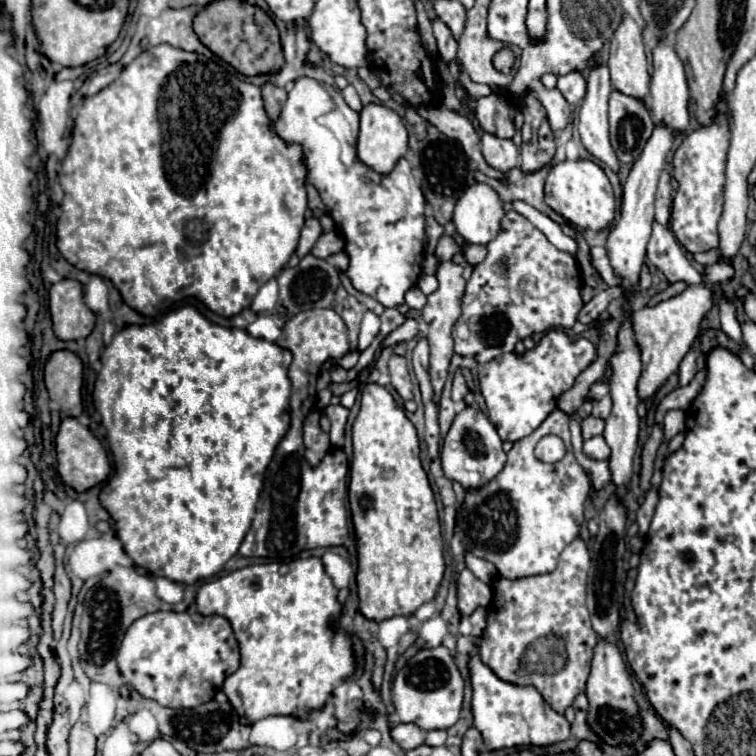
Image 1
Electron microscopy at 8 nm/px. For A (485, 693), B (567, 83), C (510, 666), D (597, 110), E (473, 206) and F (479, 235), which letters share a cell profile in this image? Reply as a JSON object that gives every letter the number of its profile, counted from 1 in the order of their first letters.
{"A":1,"B":2,"C":3,"D":4,"E":5,"F":5}

